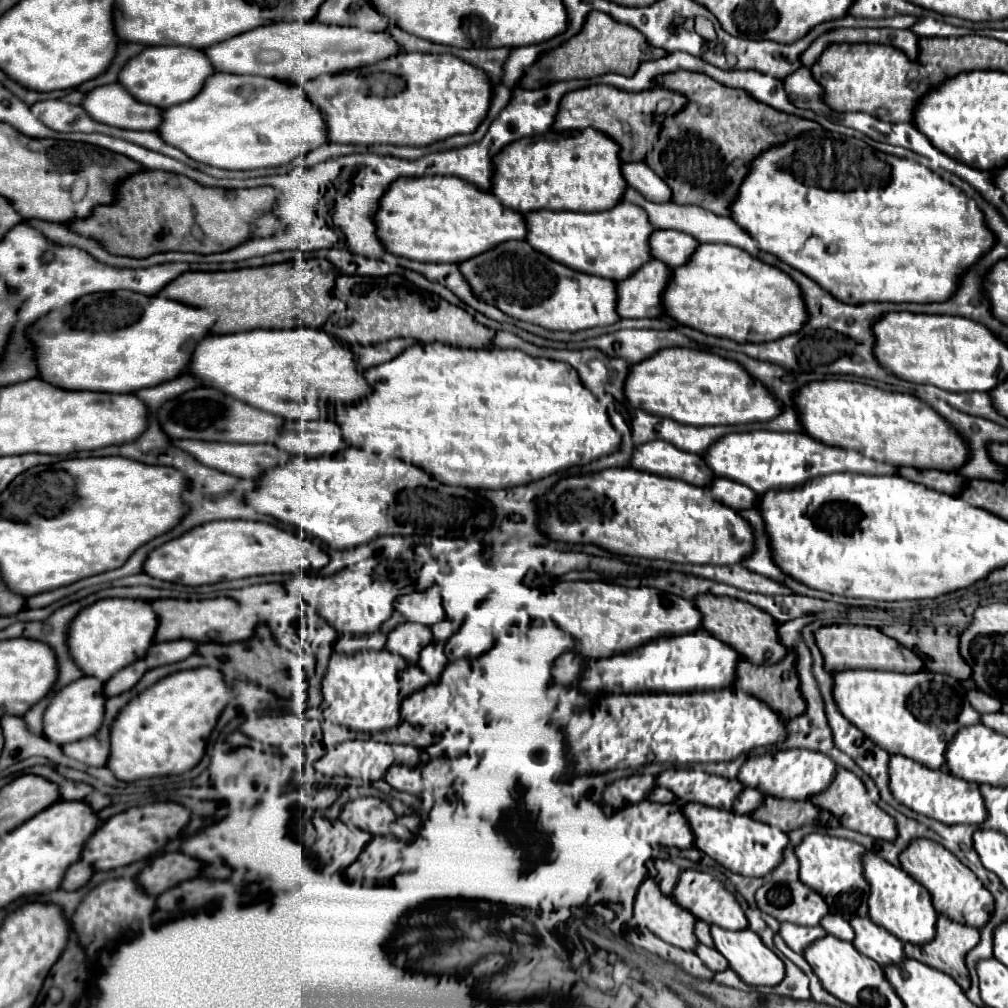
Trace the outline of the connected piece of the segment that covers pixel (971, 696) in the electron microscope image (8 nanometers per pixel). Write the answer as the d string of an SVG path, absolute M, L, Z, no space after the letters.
M967 688L967 700L979 714L1001 710L1001 702L993 696L987 696L987 692L983 692L979 688Z

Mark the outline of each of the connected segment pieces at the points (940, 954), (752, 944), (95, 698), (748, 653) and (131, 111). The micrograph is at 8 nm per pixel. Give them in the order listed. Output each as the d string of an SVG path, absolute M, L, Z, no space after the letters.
M939 914L937 916L937 934L935 934L935 940L931 940L929 944L923 944L923 946L917 946L917 944L903 944L905 948L905 956L907 958L915 958L939 972L945 972L949 974L963 990L969 988L969 972L967 972L967 966L965 966L965 954L979 942L979 932L977 928L971 928L971 926L965 926L965 924L959 924L959 922L953 922L949 920L947 916Z
M711 926L711 936L713 936L713 942L715 942L715 948L727 958L729 968L735 970L745 984L775 986L783 980L783 976L785 976L783 962L761 942L761 938L753 930L745 928L745 930L733 932L733 930L725 930L725 928L719 928L719 926Z
M83 676L81 680L75 680L69 686L55 692L53 698L49 700L49 706L43 712L43 736L47 736L47 740L59 746L87 738L99 730L103 722L103 712L105 712L103 682L91 676Z
M713 594L695 596L693 604L699 608L703 616L701 626L709 630L717 640L723 640L725 644L733 646L735 652L743 660L751 660L751 664L777 664L787 654L787 648L777 638L777 624L767 612L747 602L739 602L735 598L713 596Z
M121 84L97 86L81 100L87 114L103 124L127 130L157 130L161 108L141 104L123 90Z

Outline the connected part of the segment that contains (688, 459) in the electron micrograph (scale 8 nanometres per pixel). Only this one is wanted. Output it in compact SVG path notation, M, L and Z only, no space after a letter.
M655 440L655 444L643 444L643 448L635 448L635 456L631 456L629 466L657 476L685 480L687 484L695 486L707 486L713 480L711 470L705 466L699 454L681 452L673 444L667 444L663 440Z

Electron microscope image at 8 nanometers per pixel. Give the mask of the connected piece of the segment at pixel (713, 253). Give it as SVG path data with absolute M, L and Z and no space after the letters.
M699 244L683 266L671 270L661 304L679 324L733 342L777 340L807 320L799 286L787 274L727 244Z

